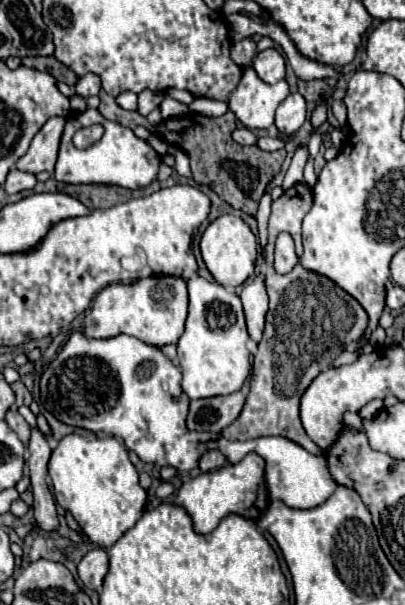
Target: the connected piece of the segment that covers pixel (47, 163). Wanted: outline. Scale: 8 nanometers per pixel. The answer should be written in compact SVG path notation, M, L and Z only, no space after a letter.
M64 117L48 119L48 123L40 129L40 133L32 139L28 153L18 159L16 167L28 173L40 173L40 171L54 173L54 163L58 157L58 147L60 147L64 125L66 125Z

